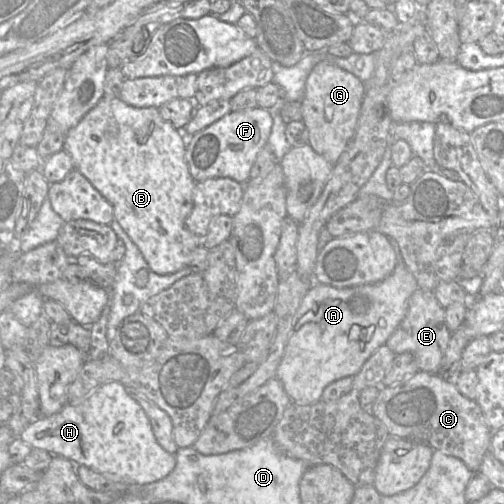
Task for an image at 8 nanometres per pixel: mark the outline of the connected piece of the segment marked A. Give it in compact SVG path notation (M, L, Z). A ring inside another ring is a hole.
M397 264L394 271L384 280L372 284L336 288L314 283L304 298L294 318L292 333L275 377L279 379L284 391L299 405L311 405L321 400L324 388L343 377L353 377L365 361L382 345L385 345L406 315L411 295L419 288L413 274L406 265Z

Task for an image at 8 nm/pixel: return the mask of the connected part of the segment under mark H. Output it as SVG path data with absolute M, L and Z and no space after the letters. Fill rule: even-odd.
M118 382L104 383L78 405L66 404L60 412L40 417L19 438L33 449L62 456L75 465L86 466L111 481L129 486L159 481L176 466L175 456L157 442L141 406Z

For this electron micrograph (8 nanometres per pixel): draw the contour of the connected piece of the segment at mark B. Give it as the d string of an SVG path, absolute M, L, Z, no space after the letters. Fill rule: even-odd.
M103 97L68 131L63 149L71 156L75 170L85 176L112 205L114 219L138 247L151 271L169 275L188 266L190 254L202 240L187 226L196 182L185 160L186 139L172 124L162 119L158 108L135 108L119 97Z

